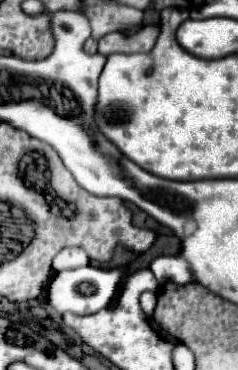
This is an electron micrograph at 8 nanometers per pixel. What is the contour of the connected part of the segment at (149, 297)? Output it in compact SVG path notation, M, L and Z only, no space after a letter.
M144 292L140 296L140 306L142 306L142 310L144 310L146 316L152 316L152 310L156 306L156 294L154 292Z

